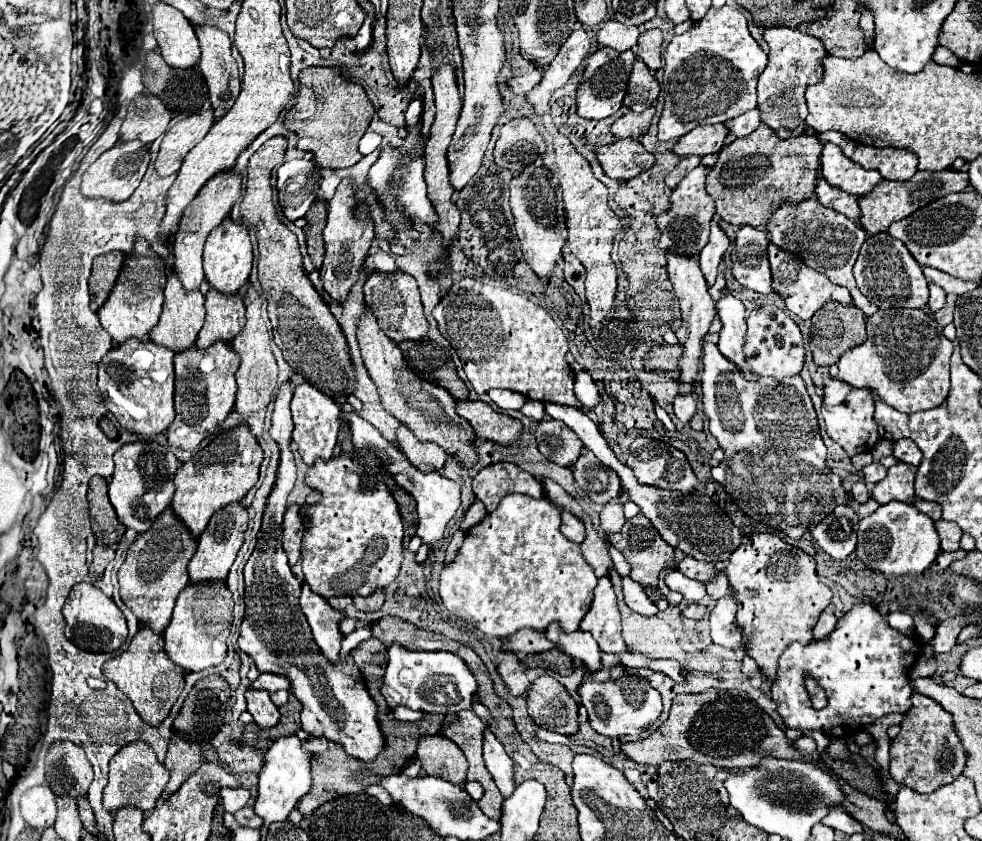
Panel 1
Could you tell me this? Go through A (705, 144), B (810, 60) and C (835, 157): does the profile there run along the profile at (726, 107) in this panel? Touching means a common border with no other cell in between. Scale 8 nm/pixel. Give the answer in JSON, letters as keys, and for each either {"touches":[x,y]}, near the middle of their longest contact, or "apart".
{"A":{"touches":[701,125]},"B":{"touches":[758,79]},"C":"apart"}

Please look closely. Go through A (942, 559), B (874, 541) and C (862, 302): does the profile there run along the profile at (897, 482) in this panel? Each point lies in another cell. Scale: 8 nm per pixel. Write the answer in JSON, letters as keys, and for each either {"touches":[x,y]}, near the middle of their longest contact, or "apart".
{"A":"apart","B":{"touches":[897,501]},"C":"apart"}

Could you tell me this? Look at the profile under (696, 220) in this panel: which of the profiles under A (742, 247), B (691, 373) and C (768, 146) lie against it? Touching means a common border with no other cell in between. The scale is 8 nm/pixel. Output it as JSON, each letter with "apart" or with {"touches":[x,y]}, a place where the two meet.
{"A":"apart","B":{"touches":[682,254]},"C":{"touches":[709,194]}}

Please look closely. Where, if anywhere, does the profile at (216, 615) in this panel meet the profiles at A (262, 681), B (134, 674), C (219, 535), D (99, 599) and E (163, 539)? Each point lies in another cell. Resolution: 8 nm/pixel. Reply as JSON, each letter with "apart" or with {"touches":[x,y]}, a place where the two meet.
{"A":"apart","B":{"touches":[168,655]},"C":{"touches":[207,580]},"D":"apart","E":{"touches":[174,605]}}

